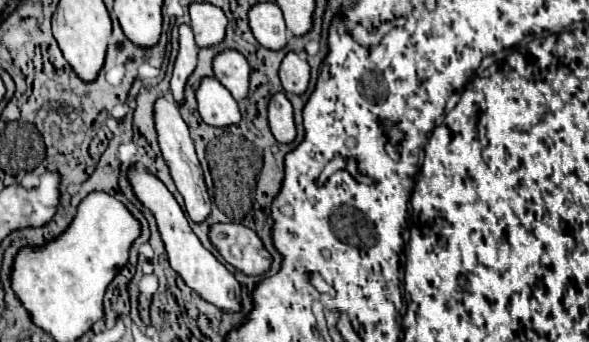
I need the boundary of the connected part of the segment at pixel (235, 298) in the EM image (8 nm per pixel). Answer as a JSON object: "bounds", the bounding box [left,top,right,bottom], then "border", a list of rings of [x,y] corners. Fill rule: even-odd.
{"bounds":[129,170,241,314],"border":[[[131,170],[129,172],[133,190],[137,194],[137,198],[155,214],[157,218],[157,226],[161,232],[161,238],[165,242],[167,254],[169,254],[169,264],[171,268],[185,280],[185,284],[195,290],[201,298],[205,298],[207,302],[211,302],[213,306],[221,308],[225,314],[235,314],[241,312],[241,284],[235,280],[235,276],[199,242],[199,238],[193,234],[189,220],[185,218],[181,206],[177,204],[177,200],[173,198],[173,194],[165,188],[165,184],[155,178],[149,172],[139,172],[139,170]]]}

